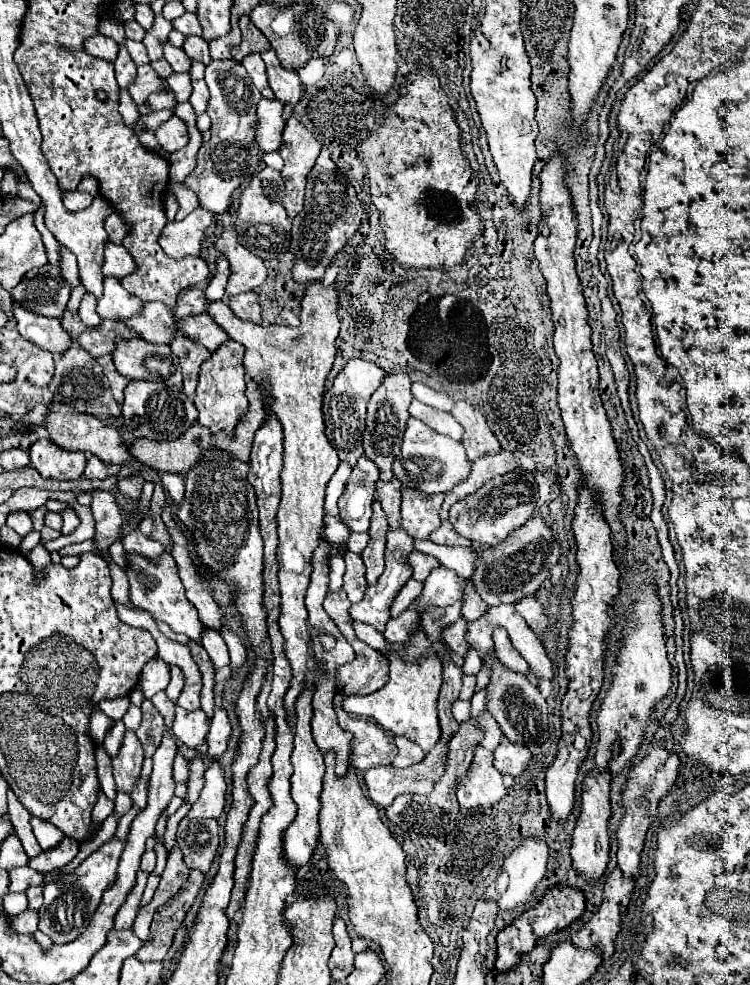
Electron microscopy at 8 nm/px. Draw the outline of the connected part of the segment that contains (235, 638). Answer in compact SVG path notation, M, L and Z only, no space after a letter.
M227 629L221 631L221 635L223 635L223 639L225 639L227 647L229 647L229 655L231 655L229 667L231 667L231 669L239 669L241 663L245 661L245 657L247 657L247 651L245 651L245 647L243 647L239 635L235 635L235 633L227 631Z

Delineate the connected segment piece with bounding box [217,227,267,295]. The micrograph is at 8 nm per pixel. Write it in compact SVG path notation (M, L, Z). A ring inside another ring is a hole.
M229 227L217 241L217 249L227 257L231 275L227 283L227 295L239 295L257 289L265 277L267 267L251 251L247 251L239 241L233 227Z

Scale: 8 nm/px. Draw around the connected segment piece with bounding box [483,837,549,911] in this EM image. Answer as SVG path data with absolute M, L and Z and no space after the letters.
M521 837L519 845L509 853L509 857L503 861L503 867L497 875L495 885L487 885L485 889L485 897L483 899L495 899L499 909L509 911L513 907L517 907L519 903L527 903L533 897L533 891L537 887L537 883L543 879L545 875L545 865L547 865L547 857L549 857L549 847L545 841L537 839L537 837Z

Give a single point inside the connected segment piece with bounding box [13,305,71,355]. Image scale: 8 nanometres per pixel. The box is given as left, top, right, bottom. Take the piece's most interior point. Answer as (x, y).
(47, 333)

